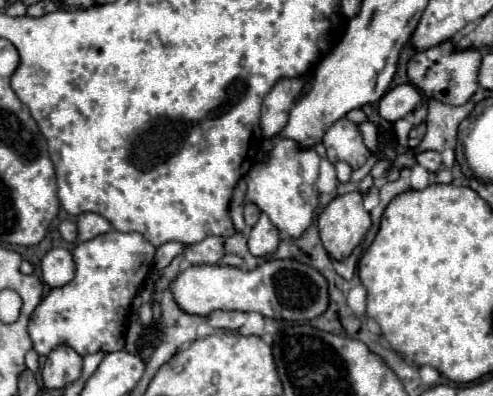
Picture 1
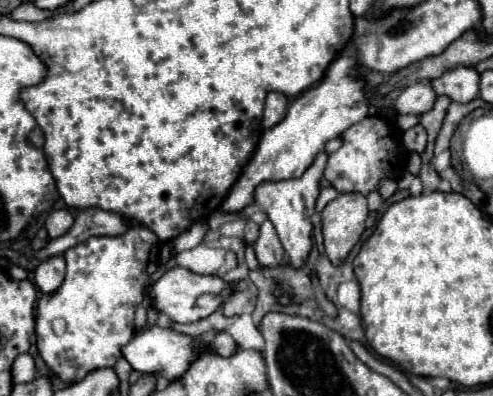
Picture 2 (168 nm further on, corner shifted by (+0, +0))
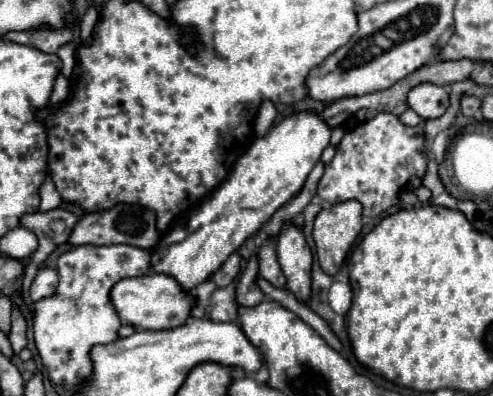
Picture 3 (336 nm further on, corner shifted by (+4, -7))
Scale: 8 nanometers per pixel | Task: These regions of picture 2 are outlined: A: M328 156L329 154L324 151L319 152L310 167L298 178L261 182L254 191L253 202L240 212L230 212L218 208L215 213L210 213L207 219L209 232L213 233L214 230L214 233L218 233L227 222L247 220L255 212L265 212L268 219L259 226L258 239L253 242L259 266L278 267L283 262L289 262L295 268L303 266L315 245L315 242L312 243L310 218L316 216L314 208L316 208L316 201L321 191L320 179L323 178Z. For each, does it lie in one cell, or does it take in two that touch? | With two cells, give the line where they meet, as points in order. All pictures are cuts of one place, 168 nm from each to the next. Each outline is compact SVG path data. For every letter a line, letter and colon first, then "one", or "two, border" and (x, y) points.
A: two, border (268, 218), (283, 247), (286, 261)

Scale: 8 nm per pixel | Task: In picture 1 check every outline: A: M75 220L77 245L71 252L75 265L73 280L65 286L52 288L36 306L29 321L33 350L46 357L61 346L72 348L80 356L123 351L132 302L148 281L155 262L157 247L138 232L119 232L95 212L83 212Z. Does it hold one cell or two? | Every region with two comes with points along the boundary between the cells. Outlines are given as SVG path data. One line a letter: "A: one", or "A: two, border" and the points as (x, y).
A: two, border (112, 228), (90, 239), (76, 243)

